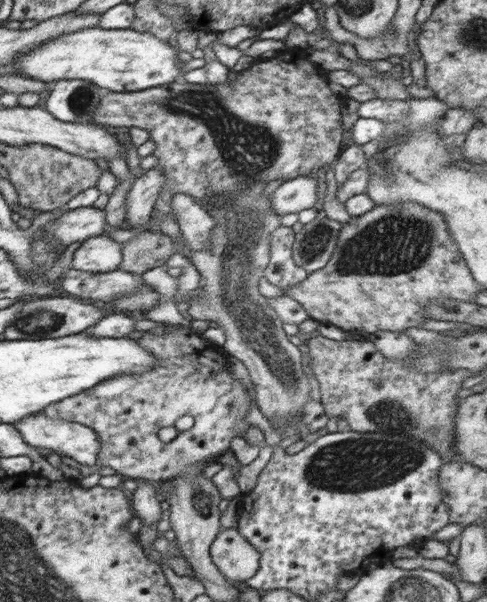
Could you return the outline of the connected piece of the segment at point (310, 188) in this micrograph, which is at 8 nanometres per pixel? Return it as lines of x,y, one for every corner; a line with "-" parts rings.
309,176
285,180
270,193
270,204
277,218
284,214
300,212
304,208
313,208
316,198
316,178

